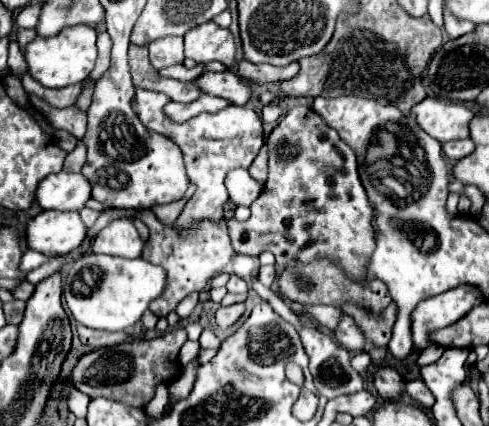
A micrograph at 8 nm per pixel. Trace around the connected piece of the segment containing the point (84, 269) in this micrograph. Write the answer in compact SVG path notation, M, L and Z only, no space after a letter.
M87 252L67 270L63 282L63 298L79 324L95 330L125 332L141 320L151 302L163 294L165 286L167 272L143 258L127 260L119 256Z

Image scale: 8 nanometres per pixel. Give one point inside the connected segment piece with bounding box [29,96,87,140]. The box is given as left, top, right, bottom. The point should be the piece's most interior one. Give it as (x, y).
(73, 120)

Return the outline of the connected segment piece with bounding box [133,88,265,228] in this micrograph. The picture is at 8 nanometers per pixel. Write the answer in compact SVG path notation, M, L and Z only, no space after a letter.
M135 88L135 96L133 96L135 114L139 116L139 120L143 122L145 128L149 128L161 136L167 136L169 140L173 140L179 146L179 150L183 152L183 158L185 158L187 176L191 178L191 182L197 184L197 192L187 202L185 210L181 212L181 216L177 218L175 224L179 224L183 228L183 226L191 226L195 220L203 220L203 218L219 220L219 218L223 218L223 204L229 198L227 188L223 184L225 174L237 166L249 168L251 162L255 160L255 156L259 154L261 146L265 144L261 118L247 106L231 104L215 114L199 114L199 116L191 118L189 122L177 124L177 122L171 122L163 114L163 106L167 102L169 102L169 98L163 96L161 92Z

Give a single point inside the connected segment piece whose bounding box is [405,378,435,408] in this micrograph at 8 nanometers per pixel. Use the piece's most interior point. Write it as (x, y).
(416, 389)

